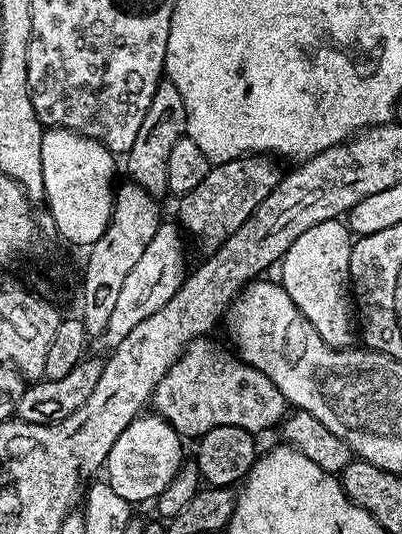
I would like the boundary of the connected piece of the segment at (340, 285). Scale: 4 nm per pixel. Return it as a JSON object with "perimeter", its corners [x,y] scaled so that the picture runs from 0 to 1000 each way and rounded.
{"perimeter":[[[851,408],[799,414],[779,429],[759,429],[704,478],[699,534],[729,556],[729,571],[799,624],[821,650],[863,654],[876,648],[878,539],[873,534],[873,459],[878,434]]]}

